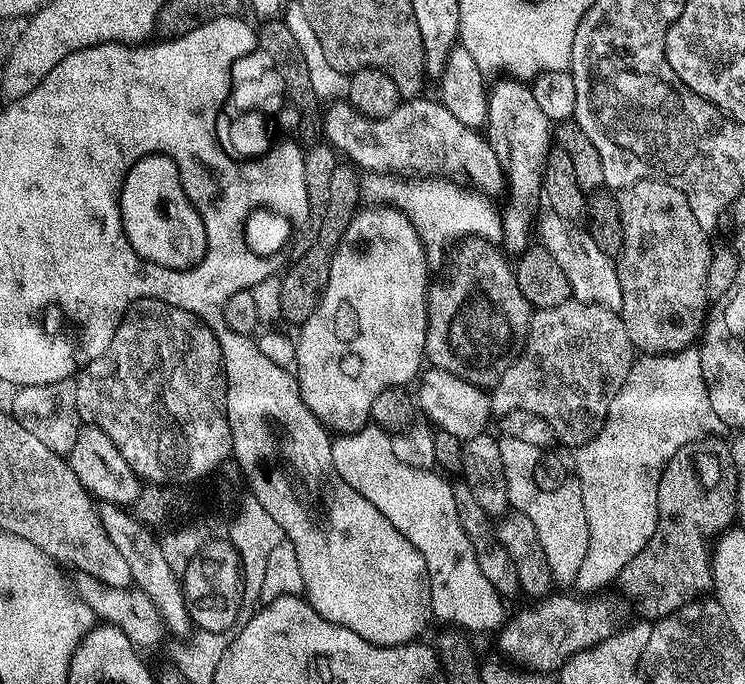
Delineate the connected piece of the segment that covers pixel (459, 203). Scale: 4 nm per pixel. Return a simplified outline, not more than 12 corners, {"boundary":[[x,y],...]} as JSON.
{"boundary":[[452,178],[390,185],[424,259],[444,267],[452,239],[503,241],[485,193]]}

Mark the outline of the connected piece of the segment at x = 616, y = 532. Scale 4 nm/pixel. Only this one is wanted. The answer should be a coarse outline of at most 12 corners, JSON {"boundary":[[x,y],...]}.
{"boundary":[[695,347],[644,354],[574,452],[600,592],[650,542],[682,446],[723,433]]}

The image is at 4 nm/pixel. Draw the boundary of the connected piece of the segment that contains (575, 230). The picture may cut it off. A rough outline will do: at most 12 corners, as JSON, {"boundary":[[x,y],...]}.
{"boundary":[[544,210],[534,232],[575,299],[620,309],[615,259],[587,227]]}

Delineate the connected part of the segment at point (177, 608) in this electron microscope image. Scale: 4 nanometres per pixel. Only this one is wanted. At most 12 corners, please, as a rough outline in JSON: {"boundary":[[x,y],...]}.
{"boundary":[[115,504],[102,525],[169,631],[189,631],[183,583],[157,533]]}

